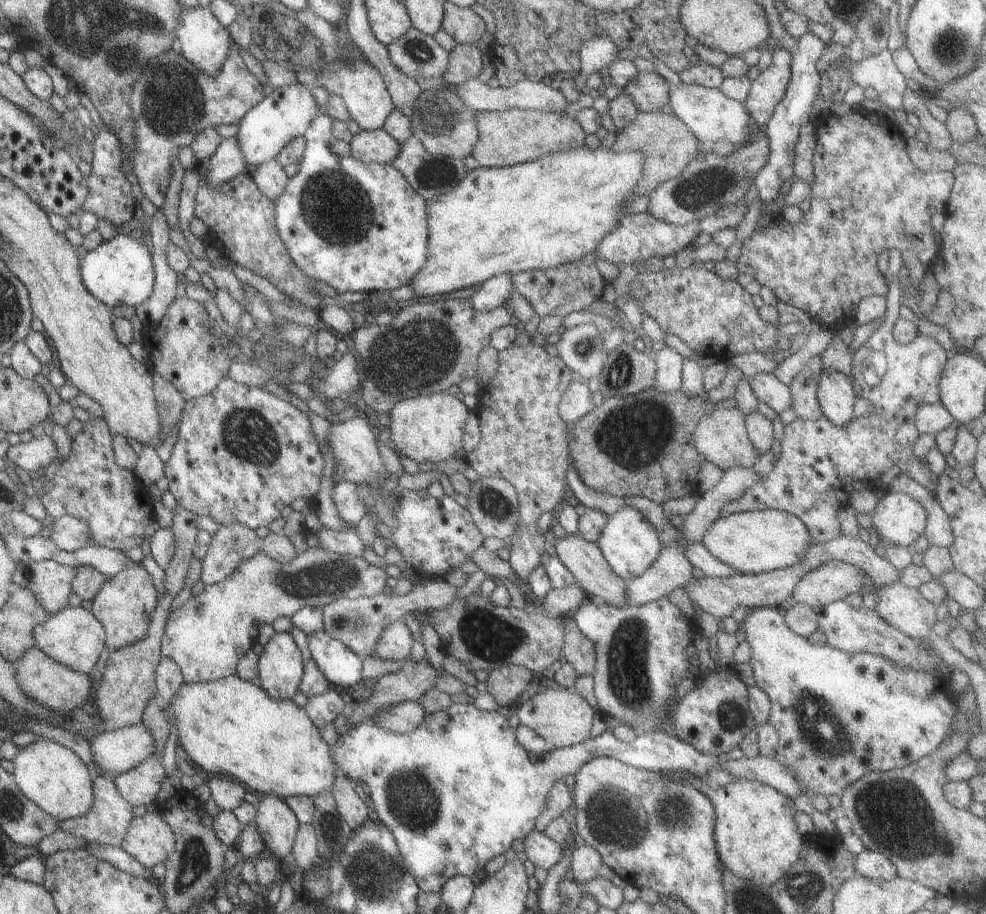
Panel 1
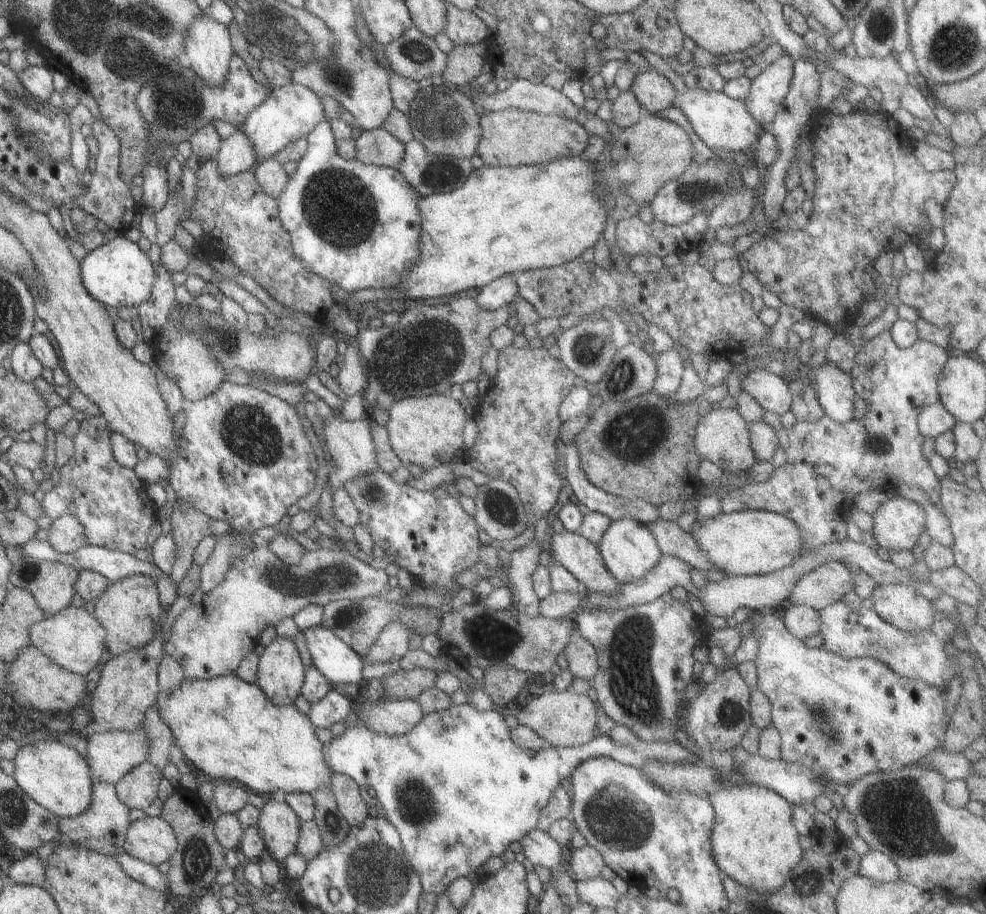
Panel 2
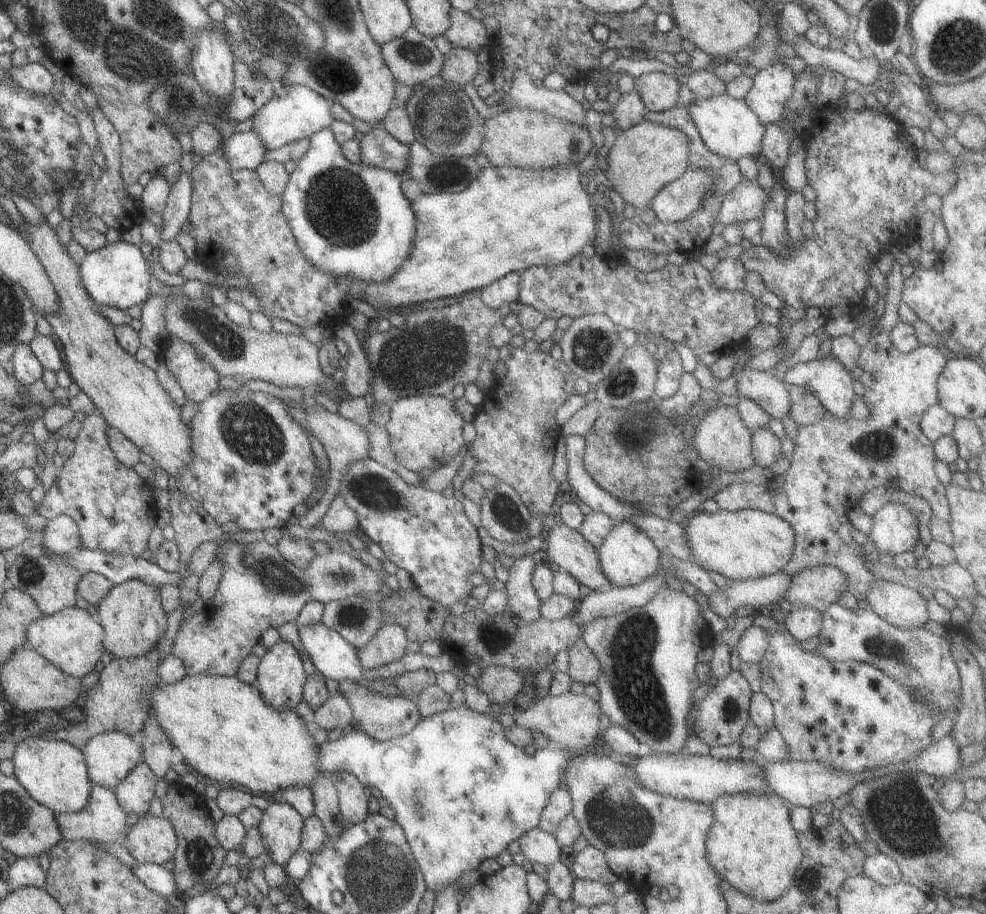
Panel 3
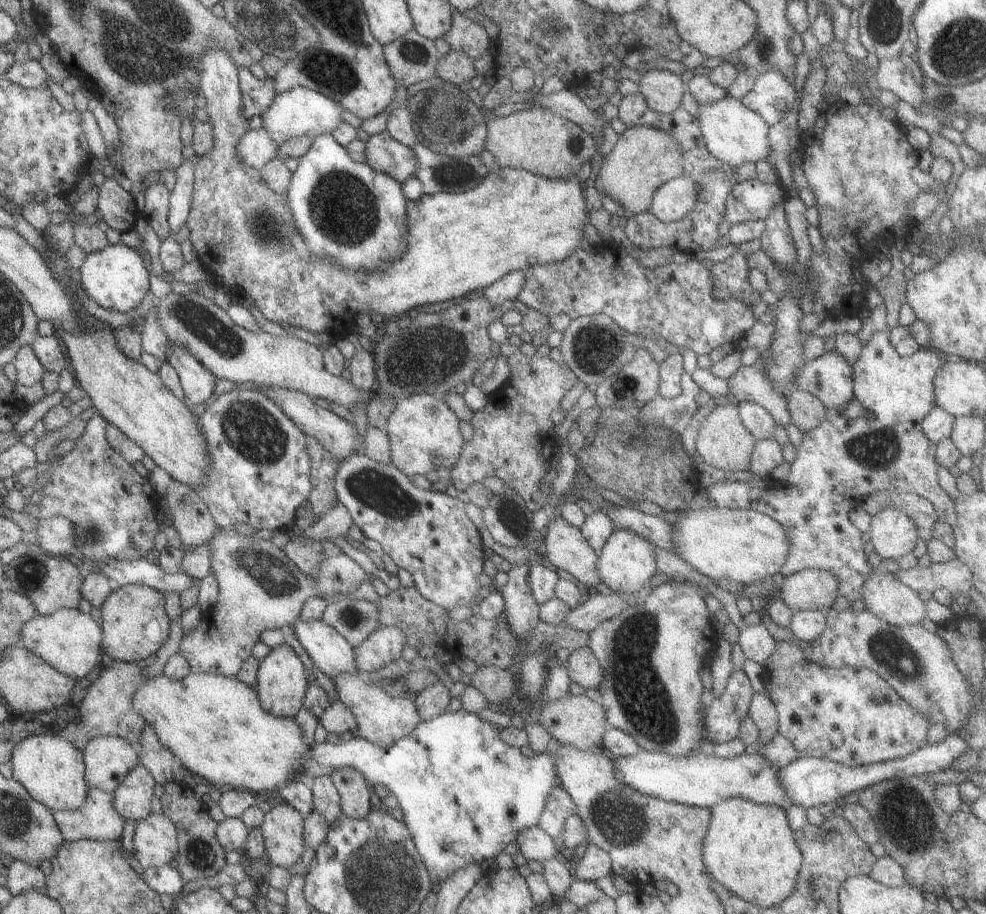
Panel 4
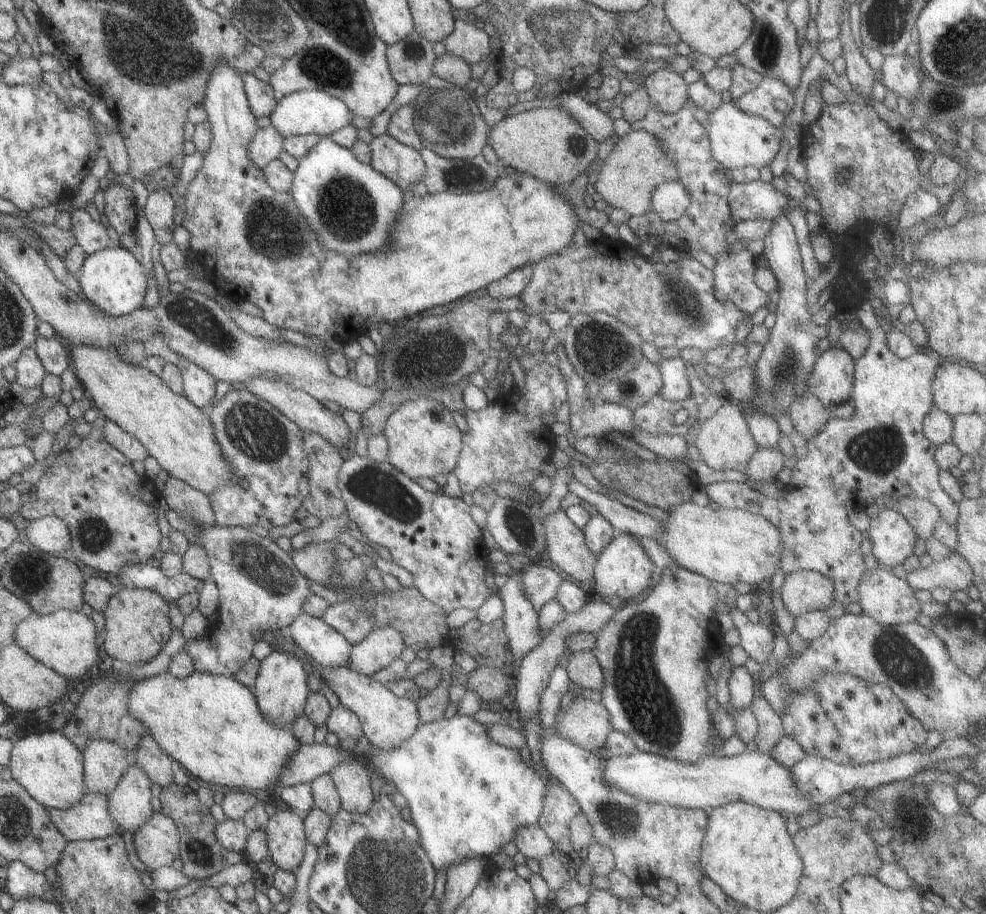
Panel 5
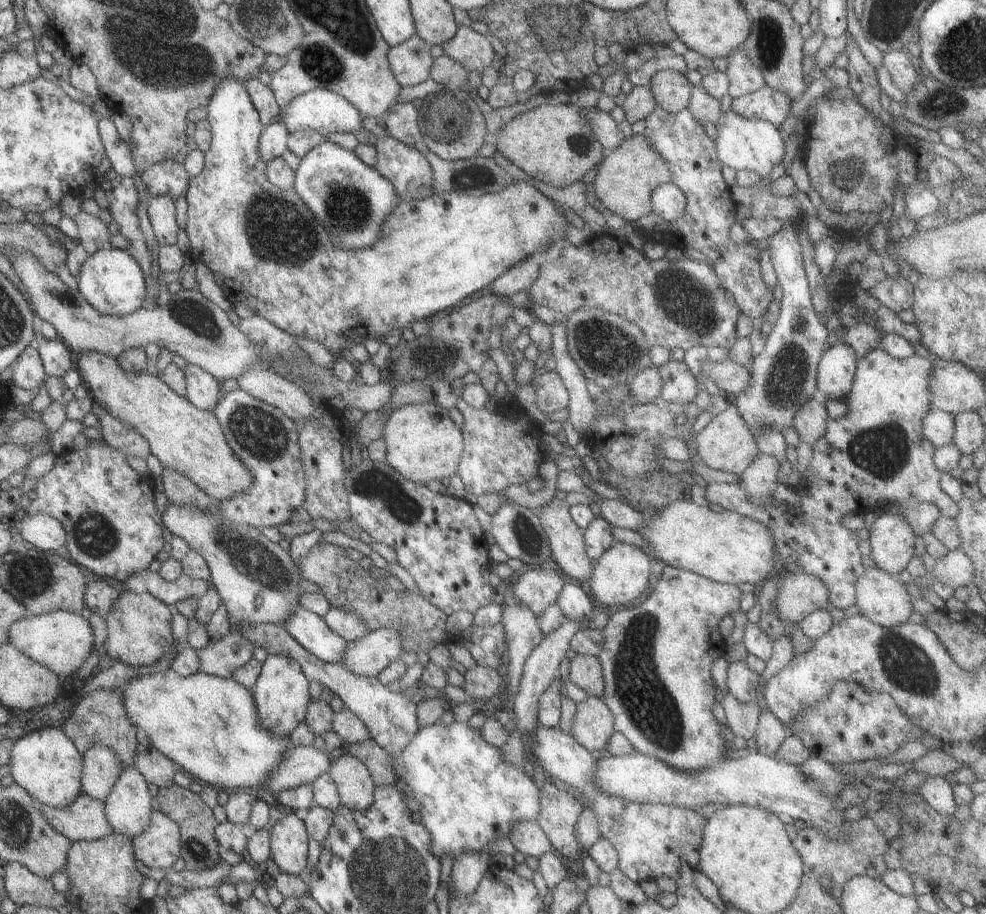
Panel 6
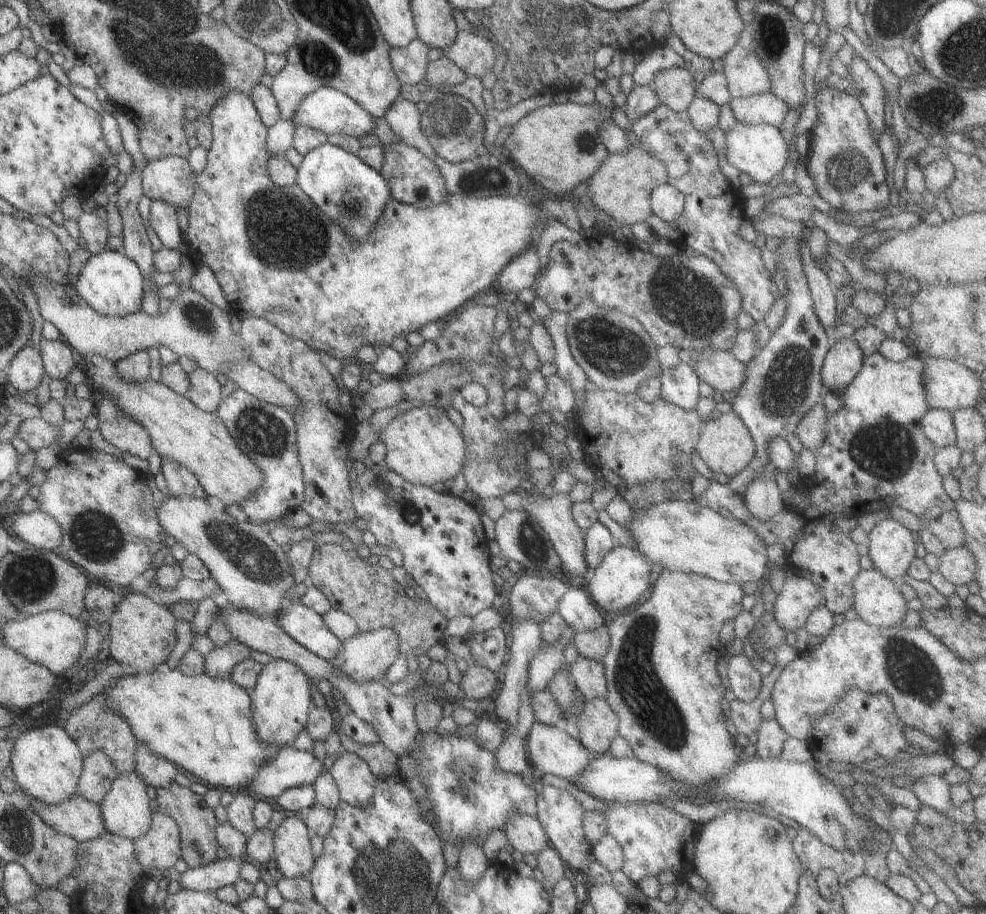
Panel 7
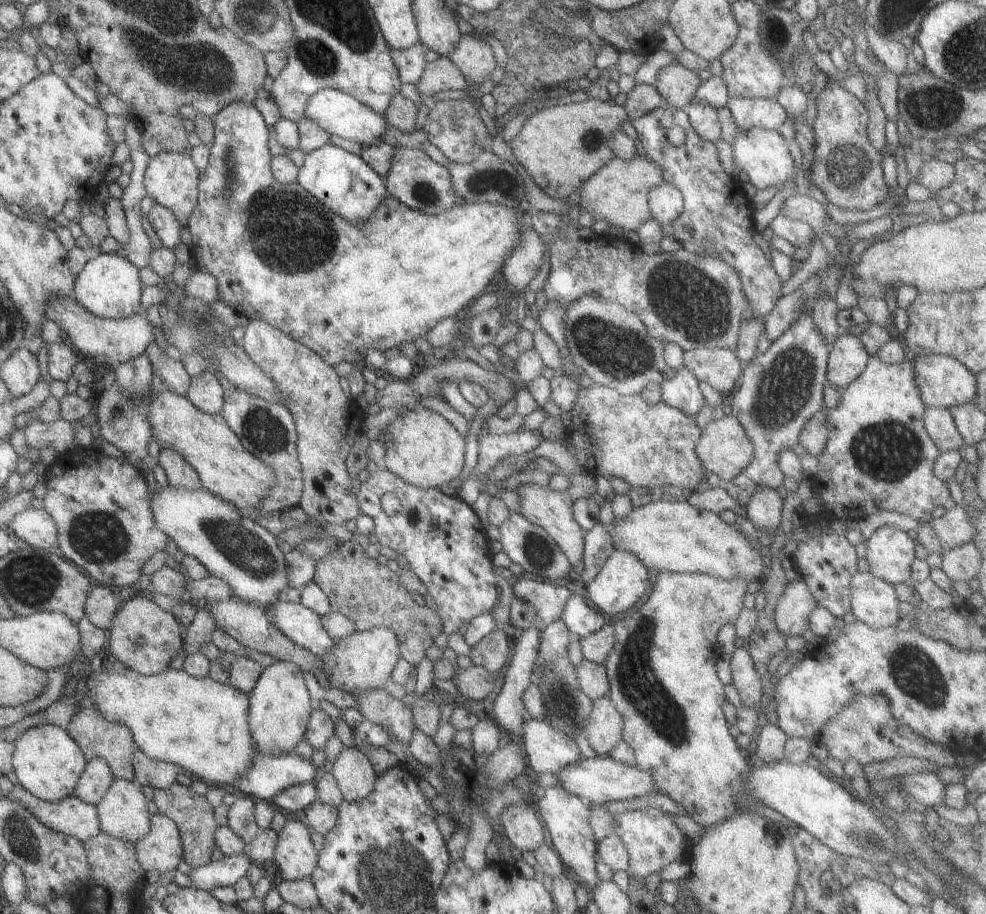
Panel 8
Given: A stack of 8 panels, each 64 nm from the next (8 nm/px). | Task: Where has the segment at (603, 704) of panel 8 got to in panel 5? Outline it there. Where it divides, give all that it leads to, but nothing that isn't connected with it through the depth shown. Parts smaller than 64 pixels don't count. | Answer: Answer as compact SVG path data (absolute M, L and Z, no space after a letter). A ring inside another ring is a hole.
M576 696L567 710L559 707L553 732L592 751L605 746L607 734L612 730L608 711L602 703Z

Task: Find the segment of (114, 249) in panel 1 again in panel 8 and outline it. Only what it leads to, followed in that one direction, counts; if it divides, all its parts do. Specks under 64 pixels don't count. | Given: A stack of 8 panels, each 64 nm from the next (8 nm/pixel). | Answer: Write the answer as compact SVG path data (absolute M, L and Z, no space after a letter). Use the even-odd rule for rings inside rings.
M100 253L88 261L88 264L82 268L80 274L75 276L73 282L73 298L78 301L86 310L89 310L97 317L106 317L109 319L123 319L130 315L140 313L140 297L144 289L144 284L140 281L139 268L134 266L128 259L115 253Z

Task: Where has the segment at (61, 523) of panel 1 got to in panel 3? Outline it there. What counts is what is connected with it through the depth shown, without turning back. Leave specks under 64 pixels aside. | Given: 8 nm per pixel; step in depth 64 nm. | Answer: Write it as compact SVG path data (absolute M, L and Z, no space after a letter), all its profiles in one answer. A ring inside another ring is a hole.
M68 515L47 520L42 528L42 546L55 555L63 555L81 546L77 522Z

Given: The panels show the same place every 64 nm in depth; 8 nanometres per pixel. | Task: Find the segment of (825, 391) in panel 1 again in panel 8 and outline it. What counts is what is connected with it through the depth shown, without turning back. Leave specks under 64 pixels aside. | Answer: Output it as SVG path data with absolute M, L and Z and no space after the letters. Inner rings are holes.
M841 331L829 349L826 385L839 390L846 388L863 373L870 357L860 337Z

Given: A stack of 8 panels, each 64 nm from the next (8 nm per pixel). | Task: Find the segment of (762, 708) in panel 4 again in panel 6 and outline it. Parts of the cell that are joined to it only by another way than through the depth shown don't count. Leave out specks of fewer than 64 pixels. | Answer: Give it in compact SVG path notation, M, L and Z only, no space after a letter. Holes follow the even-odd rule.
M771 712L759 714L759 725L754 733L757 751L774 757L778 747L787 737L787 728Z

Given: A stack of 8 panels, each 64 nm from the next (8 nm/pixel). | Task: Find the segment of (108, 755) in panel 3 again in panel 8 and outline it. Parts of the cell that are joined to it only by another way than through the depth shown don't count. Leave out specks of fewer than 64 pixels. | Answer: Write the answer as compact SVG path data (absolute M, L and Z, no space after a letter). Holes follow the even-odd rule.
M91 758L77 780L73 794L84 802L97 805L114 779L114 775L104 759Z

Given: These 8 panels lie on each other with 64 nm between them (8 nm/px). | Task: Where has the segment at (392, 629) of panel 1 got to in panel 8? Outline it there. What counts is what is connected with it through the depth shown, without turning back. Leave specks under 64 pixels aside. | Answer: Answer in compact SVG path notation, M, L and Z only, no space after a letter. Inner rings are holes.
M374 627L372 630L354 631L334 641L333 647L321 656L323 670L330 687L339 688L351 695L361 695L372 689L385 688L396 663L401 659L399 642L393 630Z

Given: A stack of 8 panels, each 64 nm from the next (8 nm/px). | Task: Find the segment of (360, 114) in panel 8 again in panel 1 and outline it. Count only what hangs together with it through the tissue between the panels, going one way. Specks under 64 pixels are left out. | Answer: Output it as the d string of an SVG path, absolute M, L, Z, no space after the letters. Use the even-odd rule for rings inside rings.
M296 82L275 88L242 117L235 136L249 171L263 162L272 160L291 140L303 136L310 123L320 114L311 89Z

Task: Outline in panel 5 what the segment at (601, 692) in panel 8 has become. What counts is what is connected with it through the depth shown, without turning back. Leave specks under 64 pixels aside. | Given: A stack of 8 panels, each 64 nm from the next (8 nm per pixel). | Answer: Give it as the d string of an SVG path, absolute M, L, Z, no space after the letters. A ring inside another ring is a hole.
M592 651L573 652L569 655L566 669L569 680L574 686L599 691L603 687L602 667Z

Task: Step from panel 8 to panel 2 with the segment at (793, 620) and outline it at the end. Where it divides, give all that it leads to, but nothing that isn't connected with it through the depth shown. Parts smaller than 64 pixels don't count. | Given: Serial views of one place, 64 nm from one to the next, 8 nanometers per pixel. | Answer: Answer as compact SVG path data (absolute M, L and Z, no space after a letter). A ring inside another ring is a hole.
M828 561L803 574L787 596L793 605L808 605L817 611L853 590L853 572L840 561Z

